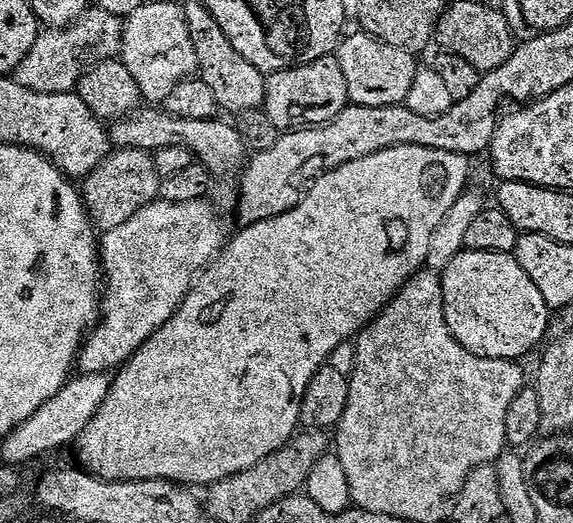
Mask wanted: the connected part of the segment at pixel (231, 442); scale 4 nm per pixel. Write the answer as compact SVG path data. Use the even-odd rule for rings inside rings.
M418 145L379 151L322 175L291 211L263 223L244 226L240 230L242 233L233 242L230 240L216 260L198 276L193 288L177 308L176 315L163 328L155 331L155 335L151 335L151 339L147 339L147 343L135 351L133 358L116 370L103 407L99 407L95 419L87 423L87 431L83 431L83 435L79 435L75 442L76 464L85 472L105 481L167 480L185 487L208 487L239 471L247 471L247 467L282 449L298 432L303 395L315 371L319 371L332 358L329 356L348 337L349 340L356 338L425 265L433 233L469 185L469 161L470 158L463 153L448 153Z

